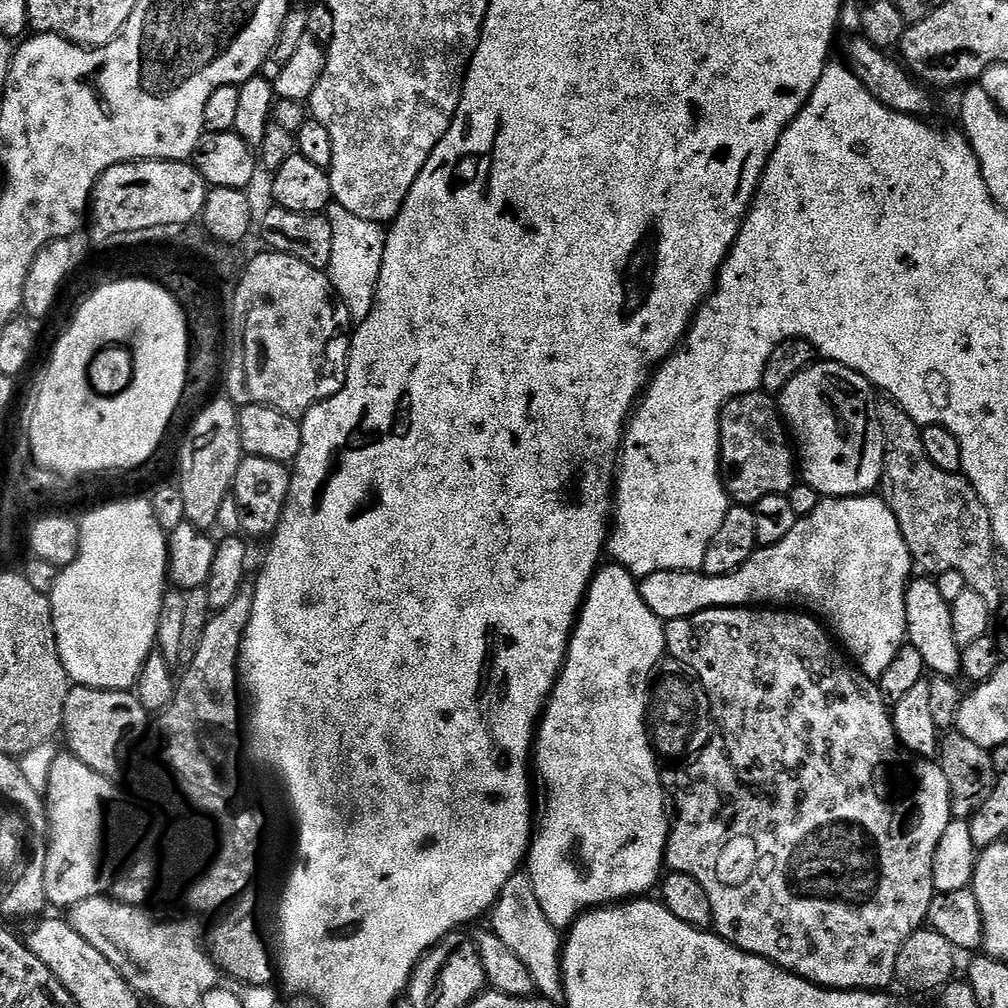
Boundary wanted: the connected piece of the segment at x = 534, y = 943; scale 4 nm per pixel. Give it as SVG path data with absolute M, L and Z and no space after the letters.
M513 881L509 888L501 893L490 913L490 921L492 920L490 926L504 946L520 958L530 970L537 991L545 999L553 1000L558 1004L564 998L563 976L560 968L560 957L563 951L562 936L546 918L542 906L538 905L531 885L522 882Z

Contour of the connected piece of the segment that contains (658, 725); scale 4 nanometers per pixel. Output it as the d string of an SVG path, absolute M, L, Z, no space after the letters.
M688 674L683 675L668 676L665 680L657 679L650 692L650 739L653 749L663 759L664 756L668 760L681 759L680 761L695 758L714 735L708 695L699 680Z

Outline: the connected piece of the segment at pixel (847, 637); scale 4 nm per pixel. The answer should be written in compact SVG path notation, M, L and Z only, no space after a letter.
M869 494L821 499L813 512L797 519L794 530L790 530L782 542L765 548L757 547L754 555L730 574L706 576L700 570L655 572L643 577L639 585L646 606L650 606L652 613L665 622L693 616L711 608L799 606L819 617L842 648L844 643L843 651L856 659L854 664L859 671L879 681L880 676L886 674L890 662L894 662L894 654L898 654L898 650L906 643L906 590L914 576L912 568L912 555L890 506L879 495Z

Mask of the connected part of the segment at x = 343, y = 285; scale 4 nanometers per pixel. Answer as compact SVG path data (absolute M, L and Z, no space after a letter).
M339 206L329 207L326 215L331 228L330 262L326 271L332 282L332 291L342 301L343 307L344 304L348 307L353 321L365 320L376 298L387 231L381 225L358 218Z

